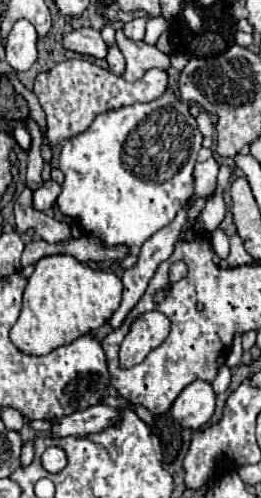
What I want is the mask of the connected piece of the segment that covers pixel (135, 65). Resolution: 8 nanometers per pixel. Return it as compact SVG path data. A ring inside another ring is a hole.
M121 29L115 35L115 43L127 61L127 69L123 75L127 81L137 81L145 71L149 71L153 67L157 67L157 69L169 67L169 57L165 53L161 53L155 45L129 41L129 39L125 39L125 33Z

